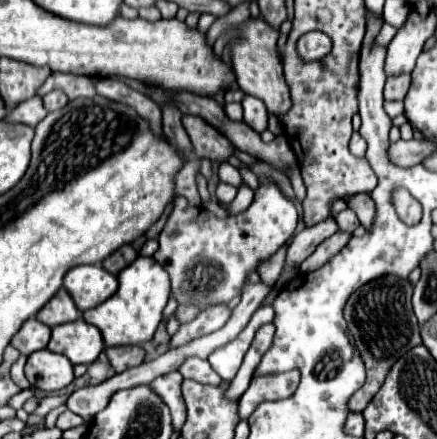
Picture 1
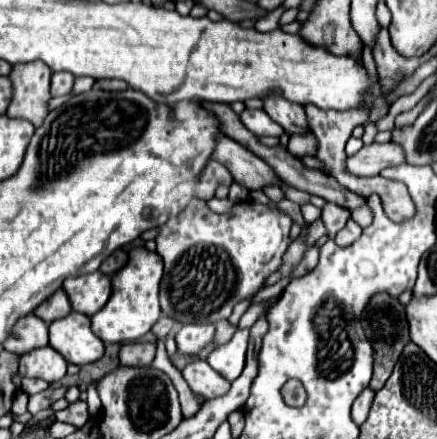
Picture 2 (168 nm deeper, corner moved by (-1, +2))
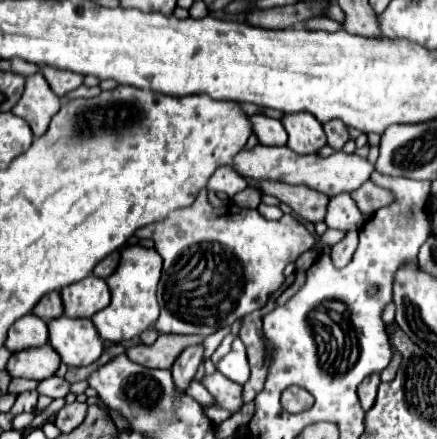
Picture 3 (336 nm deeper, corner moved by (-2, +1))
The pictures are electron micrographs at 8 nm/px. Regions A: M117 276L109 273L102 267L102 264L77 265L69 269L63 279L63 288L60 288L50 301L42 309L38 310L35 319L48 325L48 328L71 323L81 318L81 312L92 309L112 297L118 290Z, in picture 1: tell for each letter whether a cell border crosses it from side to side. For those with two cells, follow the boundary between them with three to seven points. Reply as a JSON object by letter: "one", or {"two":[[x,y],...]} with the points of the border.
{"A":{"two":[[63,288],[71,296],[73,303],[80,312]]}}

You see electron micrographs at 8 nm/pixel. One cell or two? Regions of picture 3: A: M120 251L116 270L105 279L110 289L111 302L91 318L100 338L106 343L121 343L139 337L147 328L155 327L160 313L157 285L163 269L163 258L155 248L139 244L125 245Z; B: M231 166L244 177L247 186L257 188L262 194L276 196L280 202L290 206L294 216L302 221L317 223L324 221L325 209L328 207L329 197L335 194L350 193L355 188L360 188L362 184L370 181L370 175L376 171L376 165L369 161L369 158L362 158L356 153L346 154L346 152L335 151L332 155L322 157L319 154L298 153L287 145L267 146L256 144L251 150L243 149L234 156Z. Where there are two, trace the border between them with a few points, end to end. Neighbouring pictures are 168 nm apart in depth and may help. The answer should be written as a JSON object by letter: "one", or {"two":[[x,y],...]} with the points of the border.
{"A":"one","B":{"two":[[244,177],[303,184],[321,191],[328,197]]}}

